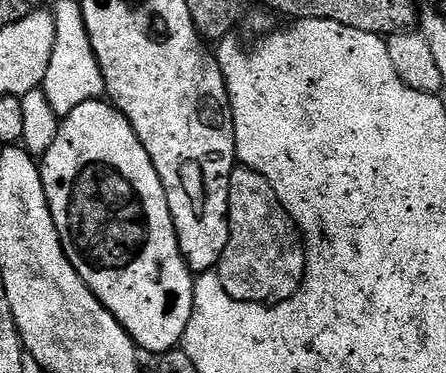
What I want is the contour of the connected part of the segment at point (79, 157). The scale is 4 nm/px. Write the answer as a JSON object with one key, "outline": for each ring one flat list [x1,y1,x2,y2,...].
{"outline":[[105,100,79,104,79,108,75,108,69,114,64,115,60,119,60,123,61,127,55,136,55,144,51,144,51,148,47,148,47,152,40,159,39,165,43,188,47,192,47,200,55,220,55,228,61,237,63,252,67,256,67,260,71,260,75,272,79,272,79,276,87,284,87,288,91,288,93,295,105,305,107,312,111,312,111,316,115,316,115,320,119,320,119,324,133,338,133,343,144,353,146,350,149,354,160,356,169,350,178,349,185,340,187,320,191,320,195,278,181,255,175,224,171,220,171,212,167,208,165,189,159,180,159,172,155,172,155,164,151,164,151,156,147,156,147,148,143,148,143,144,139,144,139,136,135,136,131,124,117,111,116,106]]}

